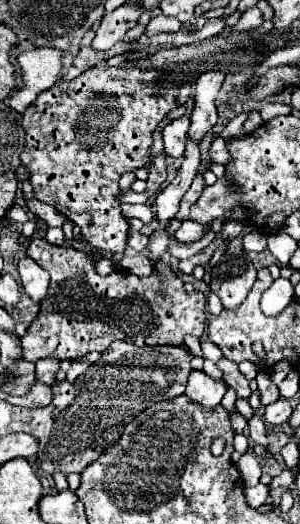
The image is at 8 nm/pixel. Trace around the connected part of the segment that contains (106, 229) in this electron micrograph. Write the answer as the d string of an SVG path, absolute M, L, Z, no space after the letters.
M224 18L208 20L202 28L184 26L172 34L158 34L158 36L140 36L134 40L132 48L126 50L126 60L116 66L94 66L92 70L82 72L78 78L70 82L56 82L50 90L38 94L34 104L26 108L22 114L22 128L26 130L26 144L22 150L22 164L30 170L30 182L34 188L34 196L40 202L54 206L60 214L64 214L72 224L82 228L82 236L86 238L88 246L102 248L108 252L122 252L128 240L128 220L122 214L122 204L118 200L118 180L124 172L136 172L144 168L150 160L150 146L152 146L152 132L158 122L176 108L178 86L172 86L160 80L160 70L154 66L134 66L134 60L150 58L152 54L164 48L178 48L184 44L194 44L206 38L214 38L224 30Z

